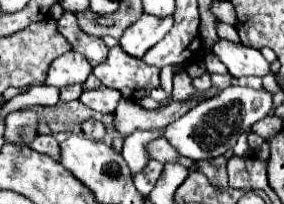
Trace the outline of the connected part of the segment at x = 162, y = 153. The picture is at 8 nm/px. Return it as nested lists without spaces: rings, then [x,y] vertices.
[[[159,136],[157,140],[153,140],[153,142],[147,146],[147,150],[149,150],[149,156],[151,156],[153,160],[161,162],[161,164],[167,164],[169,160],[177,160],[177,162],[185,164],[187,168],[193,166],[193,160],[185,160],[183,156],[177,156],[177,150],[175,150],[163,136]]]

